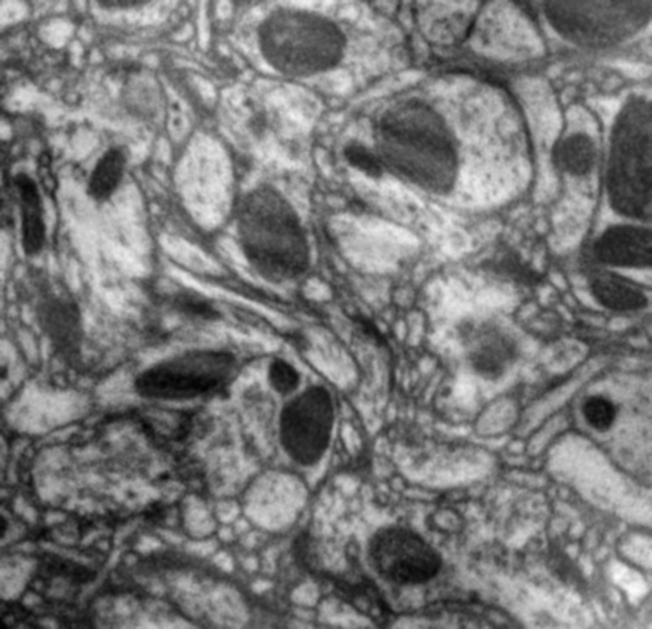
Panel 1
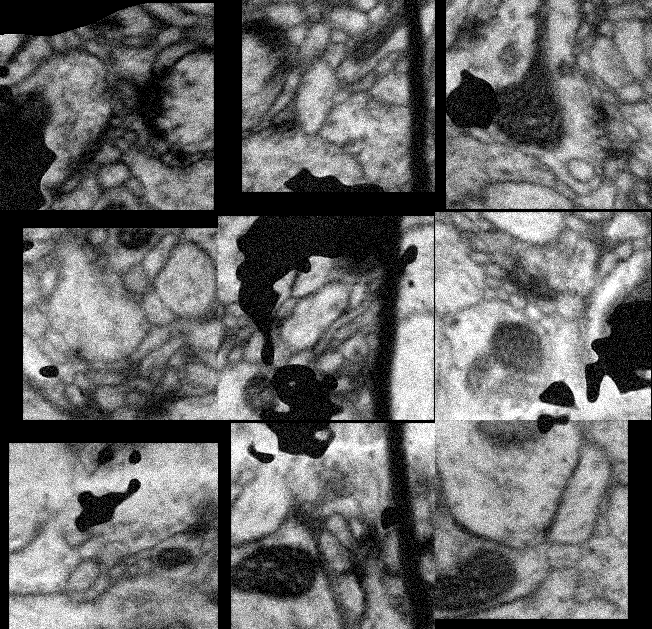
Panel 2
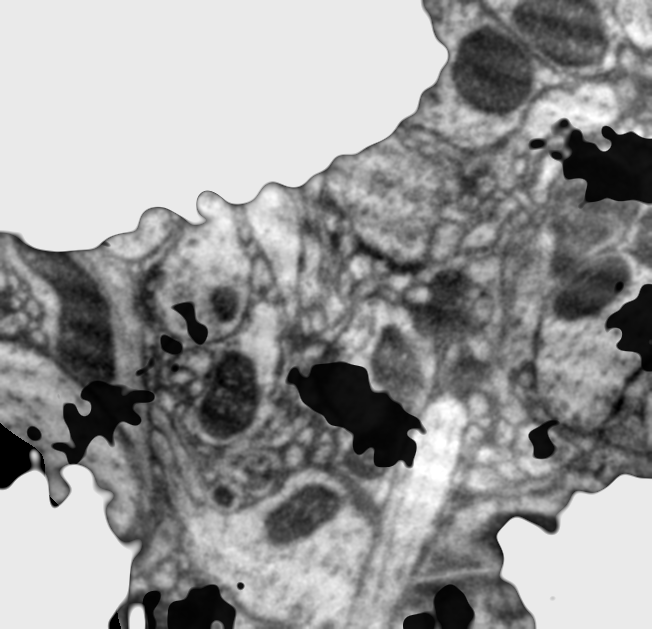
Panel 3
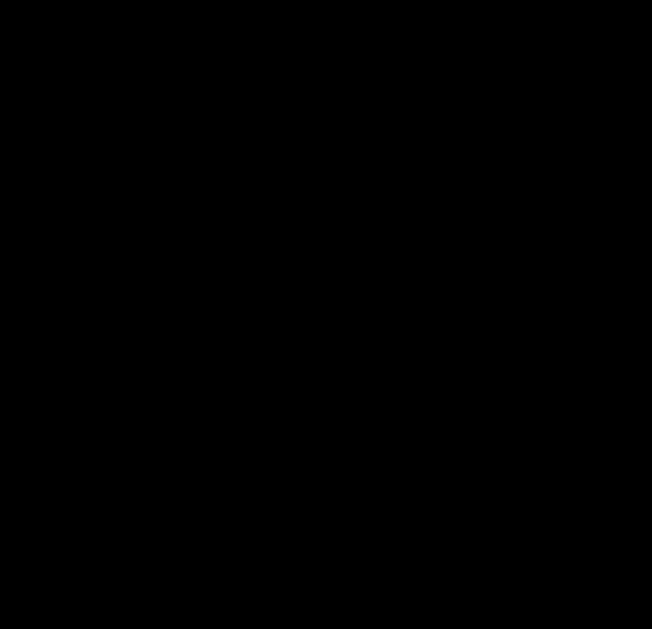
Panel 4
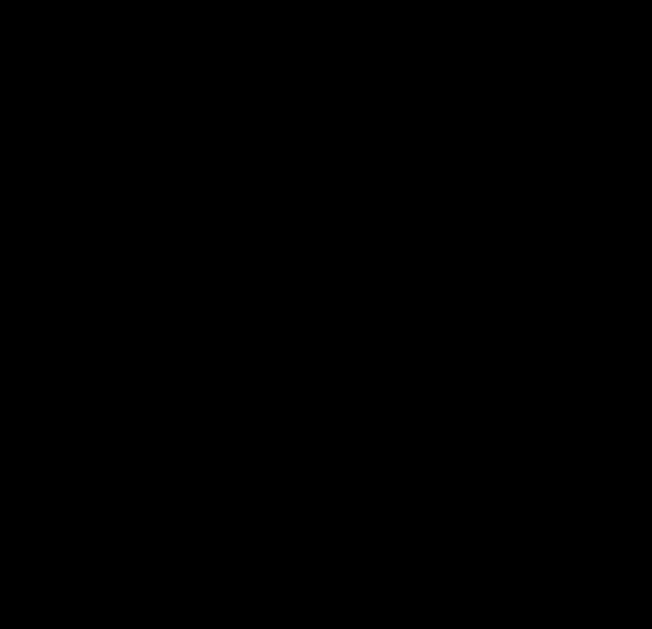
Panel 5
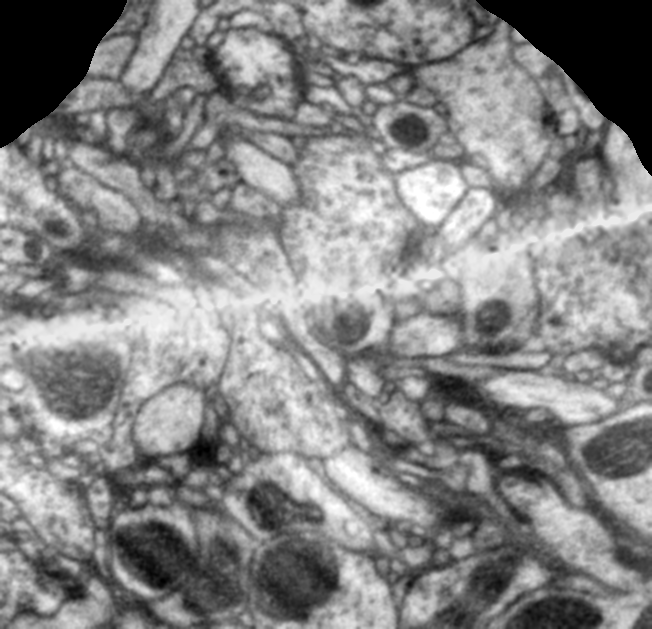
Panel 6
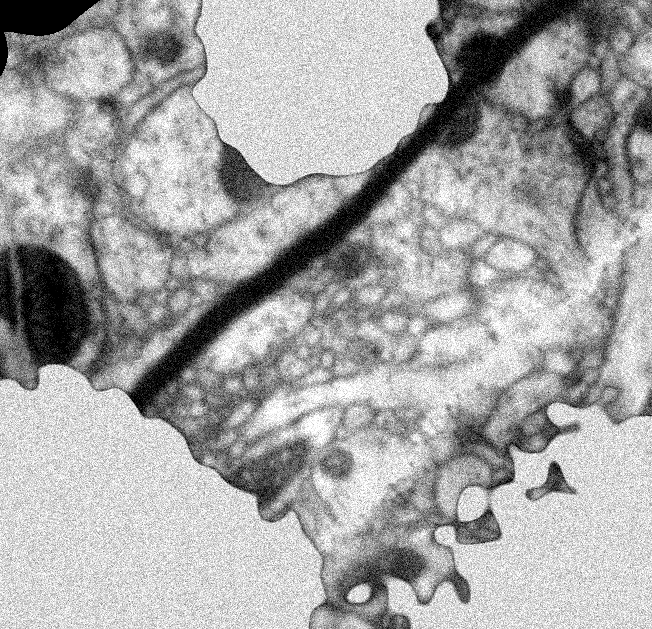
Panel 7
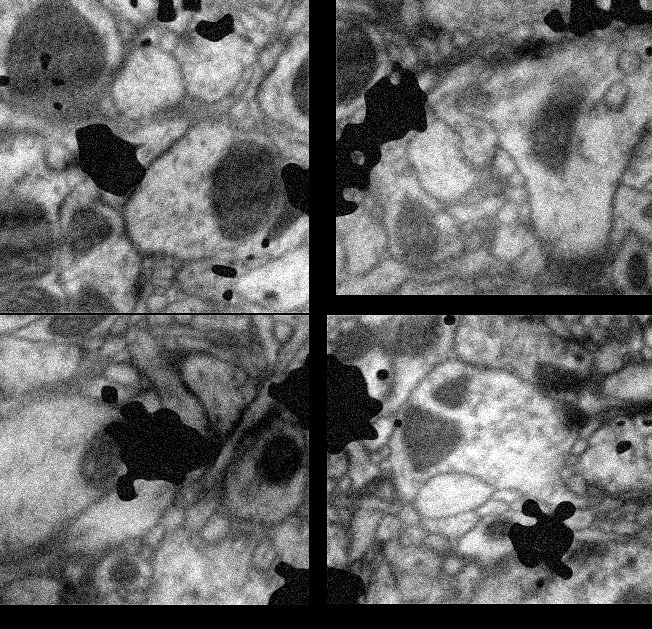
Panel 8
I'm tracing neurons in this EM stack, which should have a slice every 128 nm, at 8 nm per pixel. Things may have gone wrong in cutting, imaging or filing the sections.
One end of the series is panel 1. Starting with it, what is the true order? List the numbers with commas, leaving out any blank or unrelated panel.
1, 8, 2, 6, 7, 3

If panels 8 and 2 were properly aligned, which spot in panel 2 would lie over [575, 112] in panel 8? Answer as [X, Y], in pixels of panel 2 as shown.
[516, 90]

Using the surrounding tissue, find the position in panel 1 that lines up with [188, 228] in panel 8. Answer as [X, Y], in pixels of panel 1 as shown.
[484, 171]

